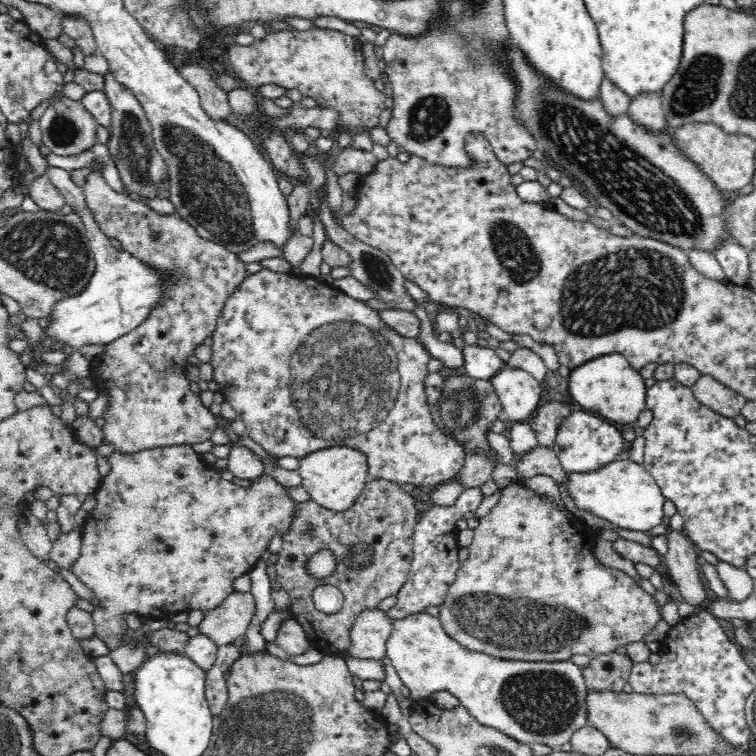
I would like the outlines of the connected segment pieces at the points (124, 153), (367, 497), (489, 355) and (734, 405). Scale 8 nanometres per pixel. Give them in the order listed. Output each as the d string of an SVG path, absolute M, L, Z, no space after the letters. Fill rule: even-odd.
M111 72L103 75L106 99L112 109L112 123L108 127L109 141L106 143L111 156L124 182L125 189L137 192L146 198L155 198L156 190L160 189L166 179L167 164L164 157L156 150L152 127L147 121L146 112L134 94L114 79Z
M375 479L365 484L364 490L349 510L343 512L327 510L312 499L298 503L296 507L294 520L290 524L290 530L284 533L282 550L278 552L275 585L288 593L292 616L310 632L307 636L317 645L317 649L327 655L342 656L351 648L350 630L358 614L366 609L375 609L380 601L395 596L406 583L413 560L414 534L420 505L397 482ZM323 549L332 551L337 564L334 574L328 578L318 579L307 574L306 565L314 554ZM323 585L336 586L344 596L343 607L334 614L320 612L315 607L313 591Z
M466 345L461 351L464 355L466 375L477 379L490 380L505 364L489 346Z
M701 374L696 384L692 384L691 389L694 396L704 406L710 407L726 418L734 418L736 414L739 414L747 401L746 397L735 393L709 374Z

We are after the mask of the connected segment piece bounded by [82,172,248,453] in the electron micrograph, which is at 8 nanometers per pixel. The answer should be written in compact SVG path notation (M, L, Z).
M90 172L86 176L86 184L82 190L86 204L98 221L102 233L120 240L121 249L160 271L166 287L164 296L160 298L160 302L154 306L155 310L142 325L114 342L104 345L102 354L91 361L90 378L96 390L102 390L102 394L111 396L109 407L103 413L102 440L112 443L120 453L133 453L163 446L193 445L210 440L210 436L218 428L218 422L210 409L202 405L199 394L193 393L190 389L184 370L188 364L188 356L194 355L196 346L213 335L226 299L248 276L246 264L233 251L198 236L196 229L177 213L160 215L142 201L133 201L124 193L112 190L101 172Z

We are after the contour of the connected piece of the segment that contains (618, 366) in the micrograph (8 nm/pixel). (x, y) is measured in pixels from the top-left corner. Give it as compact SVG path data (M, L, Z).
M618 353L604 354L571 370L569 393L572 398L591 412L598 412L605 420L632 424L646 409L646 383L625 356Z

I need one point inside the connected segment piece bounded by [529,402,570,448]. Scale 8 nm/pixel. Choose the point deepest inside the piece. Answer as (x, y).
(545, 421)

